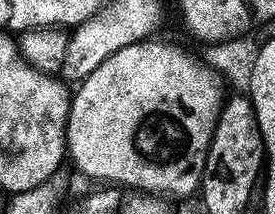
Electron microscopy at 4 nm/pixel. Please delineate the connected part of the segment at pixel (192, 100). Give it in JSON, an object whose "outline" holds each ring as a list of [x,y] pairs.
{"outline":[[[157,37],[111,53],[107,61],[81,80],[72,96],[67,132],[67,153],[71,163],[73,159],[79,170],[93,177],[110,179],[110,184],[125,189],[150,193],[189,191],[192,187],[194,190],[201,182],[213,130],[217,128],[223,106],[223,83],[218,72],[198,56],[197,59],[173,43],[160,43]]]}

